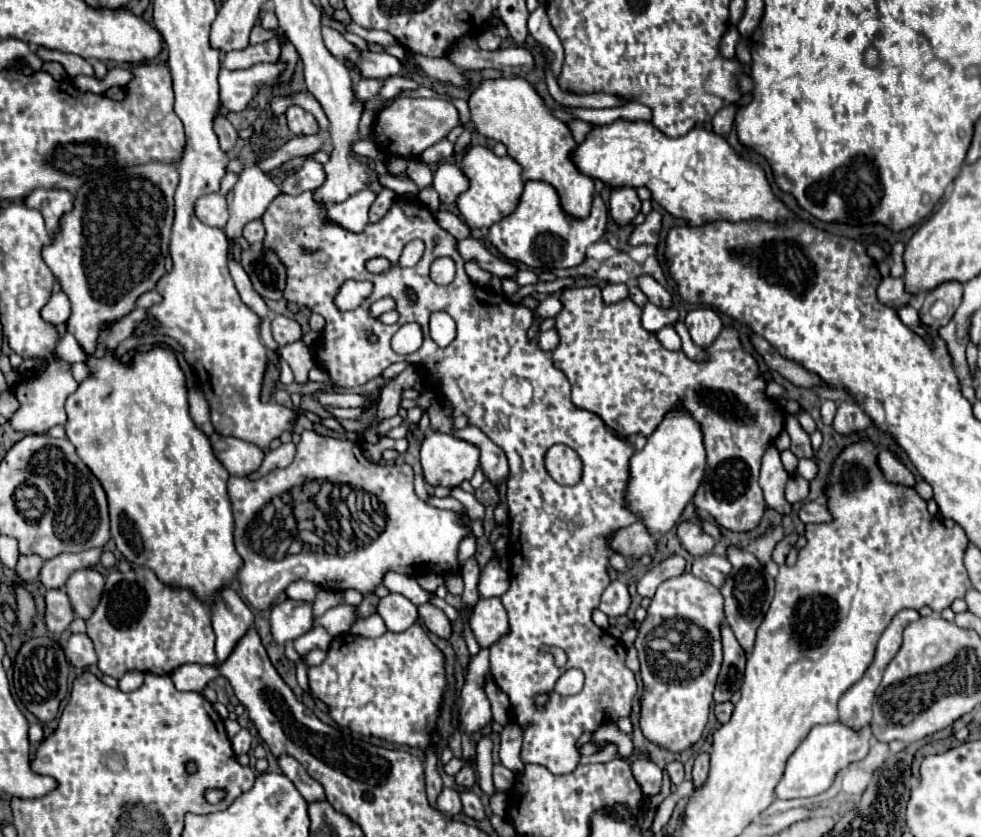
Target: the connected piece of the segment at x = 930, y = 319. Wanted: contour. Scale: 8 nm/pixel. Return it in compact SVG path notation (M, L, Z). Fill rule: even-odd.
M945 281L937 285L935 289L927 291L925 301L919 309L919 319L933 329L947 325L953 313L957 311L961 297L963 297L963 285L959 281Z

